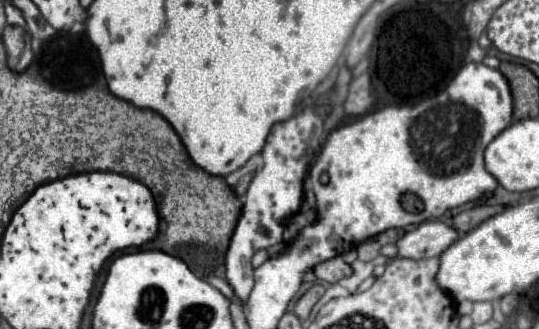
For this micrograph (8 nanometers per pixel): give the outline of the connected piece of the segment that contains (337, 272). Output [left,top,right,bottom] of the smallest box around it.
[313,257,351,283]

